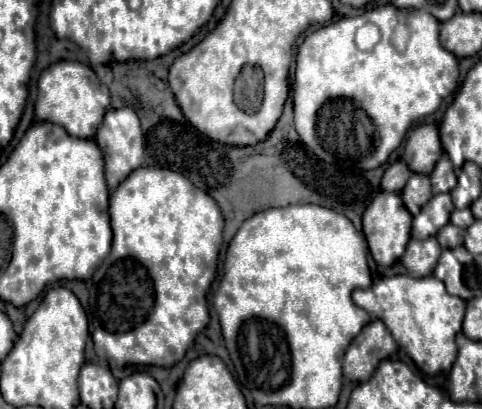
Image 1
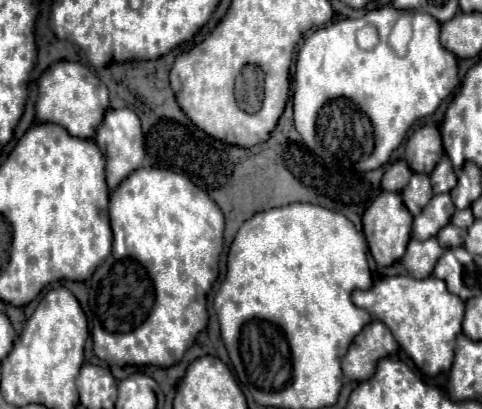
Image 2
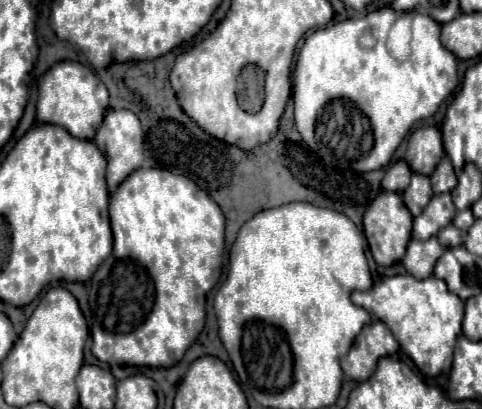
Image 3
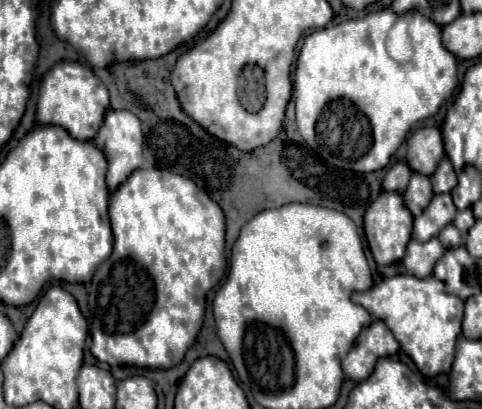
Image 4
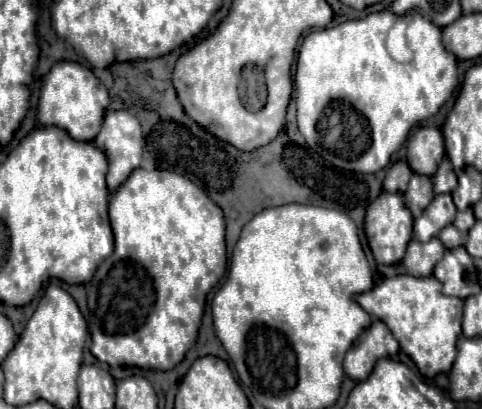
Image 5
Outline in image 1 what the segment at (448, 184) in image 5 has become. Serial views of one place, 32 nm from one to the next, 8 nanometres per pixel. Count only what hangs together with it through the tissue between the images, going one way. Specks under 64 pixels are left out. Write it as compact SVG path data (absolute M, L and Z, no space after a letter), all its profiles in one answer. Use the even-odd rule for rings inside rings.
M442 154L442 158L438 160L434 172L430 174L432 180L432 192L440 194L440 192L450 192L457 185L457 176L452 170L452 162L446 154Z

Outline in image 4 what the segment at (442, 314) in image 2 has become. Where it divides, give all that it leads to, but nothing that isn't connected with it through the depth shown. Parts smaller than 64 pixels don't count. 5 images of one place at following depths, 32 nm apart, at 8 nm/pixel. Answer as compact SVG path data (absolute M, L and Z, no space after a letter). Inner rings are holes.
M400 274L384 278L368 292L354 292L352 302L364 306L372 316L386 322L400 348L414 360L424 376L434 378L442 372L450 372L460 334L464 302L458 296L446 294L444 282L434 276L420 280L410 274Z

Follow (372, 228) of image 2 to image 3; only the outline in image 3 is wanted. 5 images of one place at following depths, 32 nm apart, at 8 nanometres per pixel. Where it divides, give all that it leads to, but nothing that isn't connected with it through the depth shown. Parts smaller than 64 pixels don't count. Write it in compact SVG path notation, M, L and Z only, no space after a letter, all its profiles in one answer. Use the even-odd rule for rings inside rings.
M382 192L366 210L364 214L364 234L370 246L370 252L380 266L392 266L398 262L408 246L412 232L412 214L408 208L404 208L404 202L400 200L400 194L396 192Z

